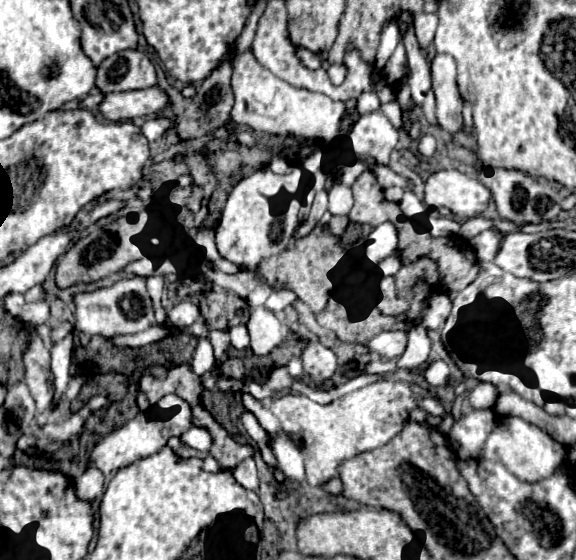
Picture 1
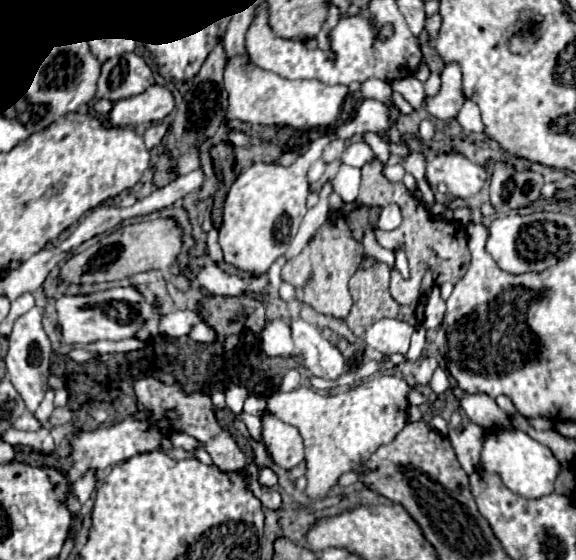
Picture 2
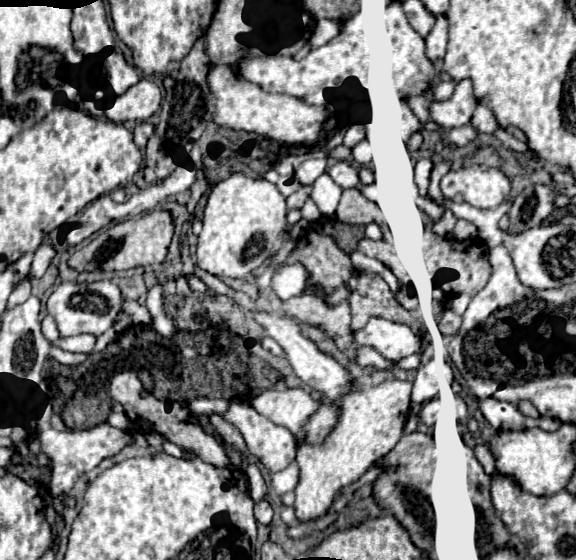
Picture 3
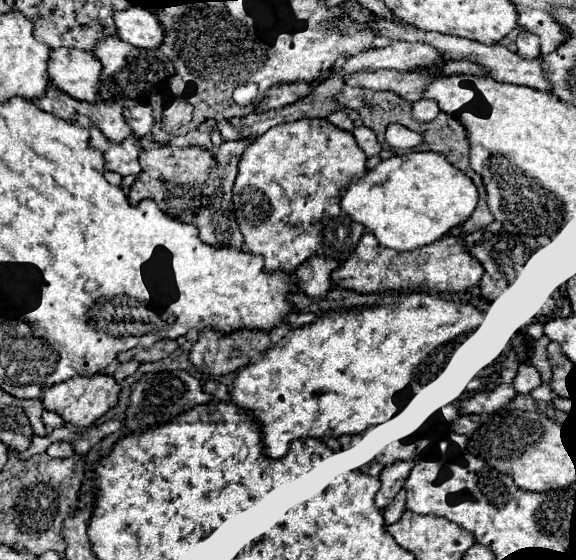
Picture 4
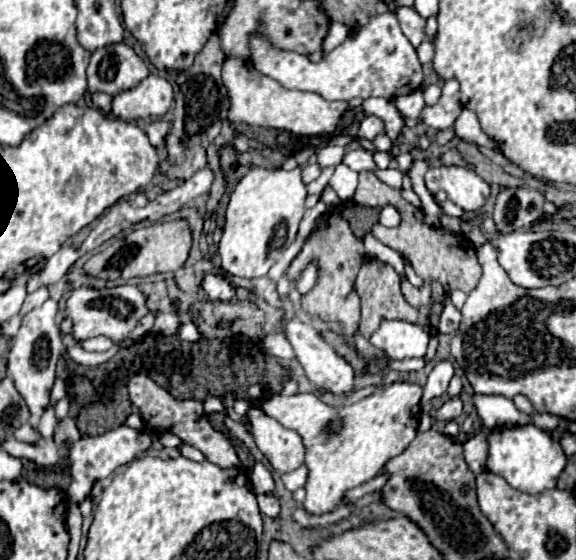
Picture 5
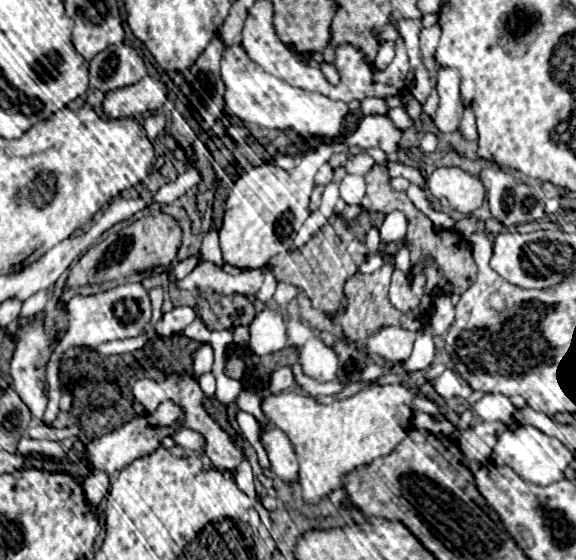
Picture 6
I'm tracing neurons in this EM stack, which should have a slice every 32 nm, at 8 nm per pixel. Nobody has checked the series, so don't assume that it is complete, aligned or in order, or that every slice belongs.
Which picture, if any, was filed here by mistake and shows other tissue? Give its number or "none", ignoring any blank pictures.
4

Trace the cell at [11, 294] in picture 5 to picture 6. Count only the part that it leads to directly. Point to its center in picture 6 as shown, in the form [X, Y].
[9, 312]

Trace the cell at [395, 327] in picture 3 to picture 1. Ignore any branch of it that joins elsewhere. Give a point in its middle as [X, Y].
[392, 344]

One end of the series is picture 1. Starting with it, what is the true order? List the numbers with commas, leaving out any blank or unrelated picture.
1, 6, 2, 5, 3

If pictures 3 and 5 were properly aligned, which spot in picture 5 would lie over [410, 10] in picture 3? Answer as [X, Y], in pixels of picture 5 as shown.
[401, 15]

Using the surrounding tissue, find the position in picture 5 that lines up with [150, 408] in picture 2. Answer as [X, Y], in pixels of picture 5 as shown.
[145, 410]

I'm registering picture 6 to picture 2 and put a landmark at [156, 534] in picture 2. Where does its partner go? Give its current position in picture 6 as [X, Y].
[159, 532]

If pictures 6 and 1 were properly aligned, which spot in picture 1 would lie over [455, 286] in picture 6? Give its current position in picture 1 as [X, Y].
[453, 286]

